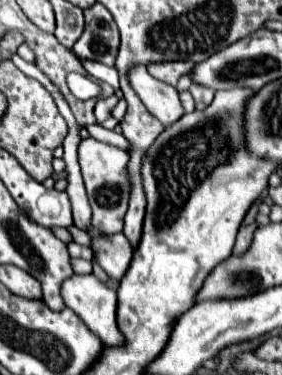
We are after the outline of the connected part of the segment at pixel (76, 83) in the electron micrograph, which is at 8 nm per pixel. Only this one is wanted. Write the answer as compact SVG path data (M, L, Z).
M70 73L67 76L67 84L70 91L80 100L88 100L99 97L101 88L88 76L78 73Z

